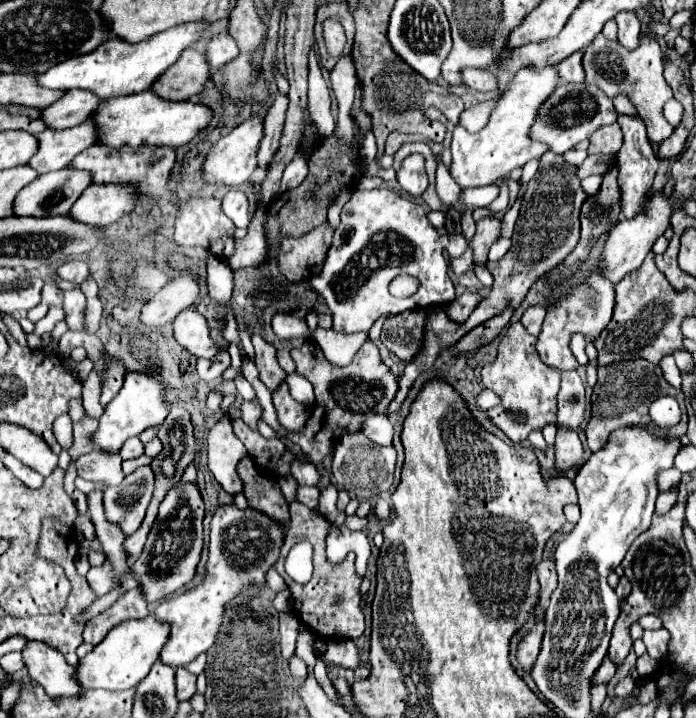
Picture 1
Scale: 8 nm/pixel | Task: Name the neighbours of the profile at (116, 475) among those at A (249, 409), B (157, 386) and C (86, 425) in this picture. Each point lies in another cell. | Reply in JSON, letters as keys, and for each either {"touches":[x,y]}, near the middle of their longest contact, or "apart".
{"A":"apart","B":{"touches":[106,453]},"C":{"touches":[82,454]}}

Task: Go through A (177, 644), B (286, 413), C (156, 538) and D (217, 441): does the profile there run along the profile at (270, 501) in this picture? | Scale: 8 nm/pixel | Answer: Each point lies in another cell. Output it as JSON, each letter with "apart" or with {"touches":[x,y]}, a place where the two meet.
{"A":{"touches":[267,516]},"B":"apart","C":"apart","D":{"touches":[239,473]}}

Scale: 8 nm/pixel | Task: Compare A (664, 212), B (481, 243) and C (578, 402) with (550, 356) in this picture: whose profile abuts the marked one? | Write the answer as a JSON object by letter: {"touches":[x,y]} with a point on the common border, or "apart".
{"A":{"touches":[604,276]},"B":"apart","C":{"touches":[568,370]}}

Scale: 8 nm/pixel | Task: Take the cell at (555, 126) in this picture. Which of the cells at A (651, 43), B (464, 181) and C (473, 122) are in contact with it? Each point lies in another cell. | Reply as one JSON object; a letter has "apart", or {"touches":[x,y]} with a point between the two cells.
{"A":{"touches":[600,89]},"B":{"touches":[535,117]},"C":"apart"}

